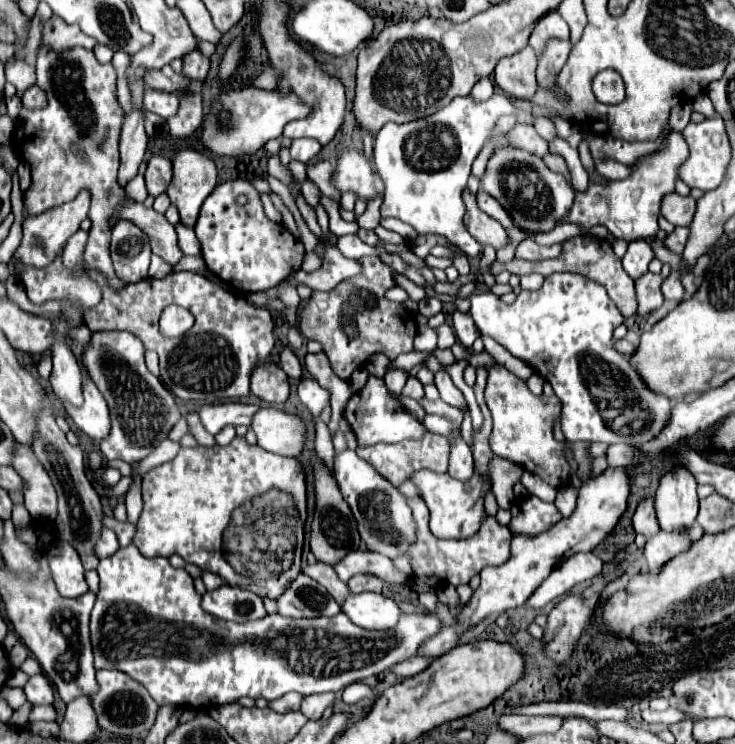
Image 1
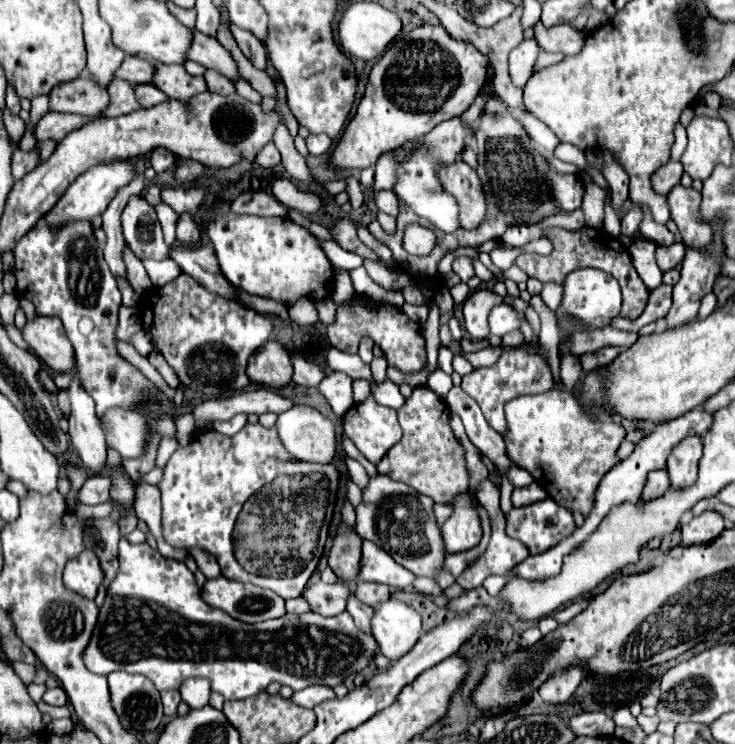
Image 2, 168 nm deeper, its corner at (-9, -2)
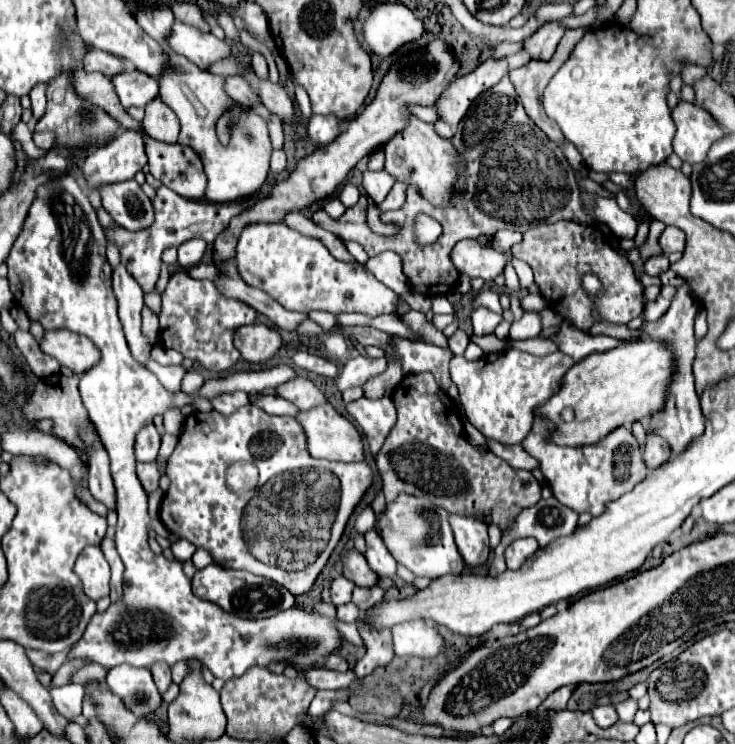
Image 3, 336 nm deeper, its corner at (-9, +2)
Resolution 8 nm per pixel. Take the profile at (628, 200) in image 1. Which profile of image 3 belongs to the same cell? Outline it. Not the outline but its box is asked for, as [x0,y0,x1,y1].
[660,226,686,254]

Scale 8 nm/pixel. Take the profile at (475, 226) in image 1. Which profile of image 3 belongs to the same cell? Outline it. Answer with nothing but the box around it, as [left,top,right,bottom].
[386,116,458,206]

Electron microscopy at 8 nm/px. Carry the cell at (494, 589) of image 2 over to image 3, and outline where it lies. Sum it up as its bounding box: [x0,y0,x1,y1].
[488,496,578,576]

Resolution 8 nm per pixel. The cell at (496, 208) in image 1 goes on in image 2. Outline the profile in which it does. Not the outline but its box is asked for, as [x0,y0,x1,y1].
[500,224,530,246]

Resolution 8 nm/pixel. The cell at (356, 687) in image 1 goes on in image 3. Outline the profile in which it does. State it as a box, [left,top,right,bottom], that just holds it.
[354,630,394,678]

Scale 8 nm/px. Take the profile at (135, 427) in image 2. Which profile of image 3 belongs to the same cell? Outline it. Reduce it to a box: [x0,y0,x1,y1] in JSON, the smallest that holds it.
[136,426,160,462]

